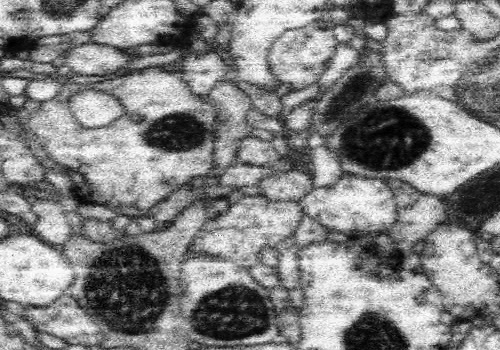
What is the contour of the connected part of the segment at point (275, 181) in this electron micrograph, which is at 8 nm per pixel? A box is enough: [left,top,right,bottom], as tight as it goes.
[258,169,314,201]

